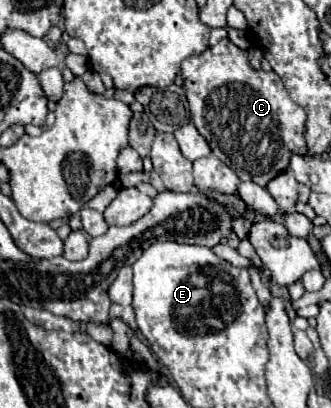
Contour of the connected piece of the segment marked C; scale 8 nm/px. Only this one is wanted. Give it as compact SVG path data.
M228 38L220 40L212 48L206 48L198 56L186 58L182 62L182 78L194 126L208 140L212 154L228 164L240 176L240 180L252 180L260 186L266 186L268 180L286 170L292 152L306 154L306 142L302 136L306 112L292 102L282 80L274 72L252 70L248 66L248 54L236 48Z

